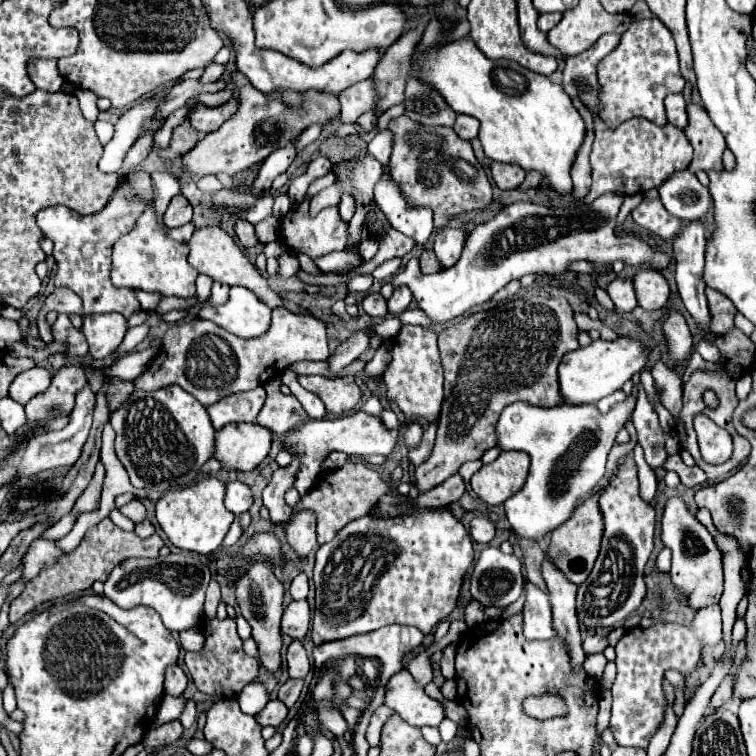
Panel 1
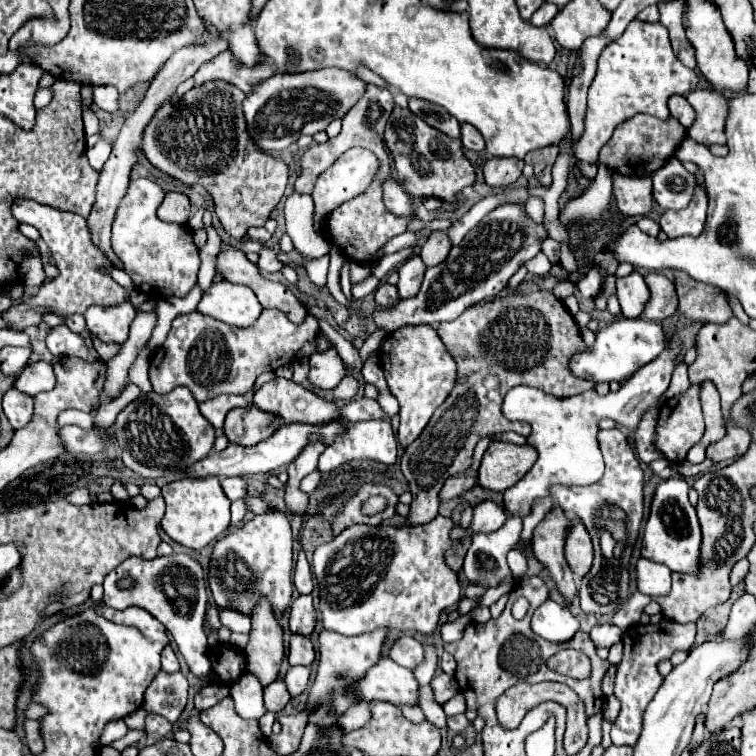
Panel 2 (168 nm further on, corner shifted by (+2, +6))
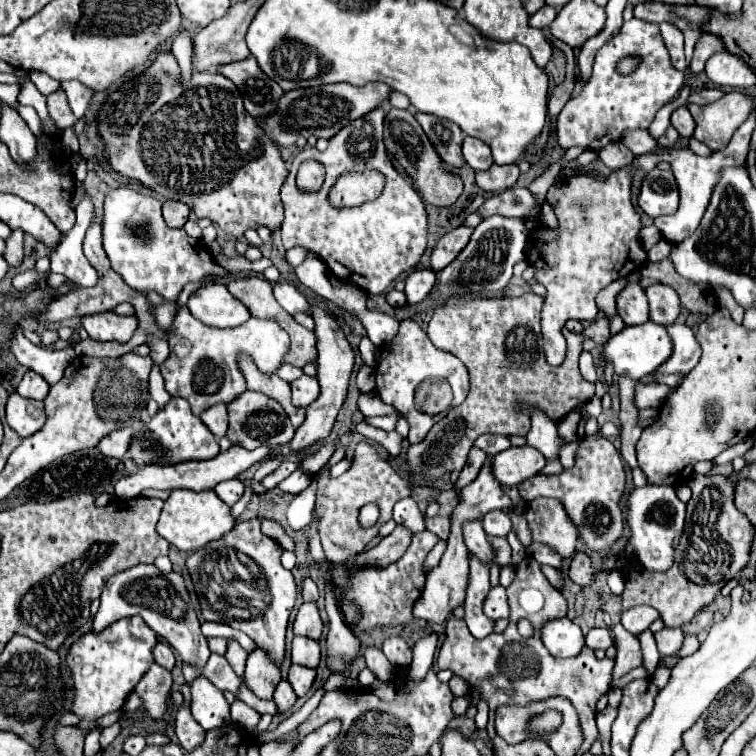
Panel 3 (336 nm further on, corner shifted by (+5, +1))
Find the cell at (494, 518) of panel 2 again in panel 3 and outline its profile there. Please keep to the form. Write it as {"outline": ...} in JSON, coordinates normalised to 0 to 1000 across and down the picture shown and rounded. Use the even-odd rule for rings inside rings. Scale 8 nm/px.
{"outline":[[[665,675],[644,677],[644,680],[639,683],[639,698],[642,698],[642,704],[649,706],[649,709],[671,712],[671,706],[676,704],[676,685],[673,685],[671,677],[665,677]]]}

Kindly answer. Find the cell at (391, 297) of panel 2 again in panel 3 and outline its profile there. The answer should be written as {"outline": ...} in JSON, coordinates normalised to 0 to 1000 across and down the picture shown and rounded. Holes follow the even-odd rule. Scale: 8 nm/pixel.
{"outline":[[[515,384],[512,386],[512,399],[515,399],[515,405],[520,405],[520,407],[533,407],[533,405],[538,405],[538,392],[533,389],[533,386],[528,386],[528,384]]]}

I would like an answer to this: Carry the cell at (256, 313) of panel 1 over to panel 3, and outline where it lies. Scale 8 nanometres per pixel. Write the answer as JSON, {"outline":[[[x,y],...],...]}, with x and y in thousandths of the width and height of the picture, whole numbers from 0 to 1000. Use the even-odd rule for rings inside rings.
{"outline":[[[276,376],[258,384],[247,397],[247,407],[261,423],[284,434],[308,434],[332,421],[329,410],[295,376]]]}

